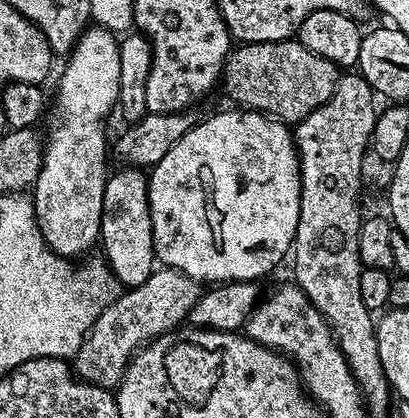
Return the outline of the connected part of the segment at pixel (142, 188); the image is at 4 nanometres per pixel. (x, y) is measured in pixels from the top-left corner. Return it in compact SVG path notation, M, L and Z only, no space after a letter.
M120 168L106 179L102 205L102 233L100 250L104 261L118 277L119 287L129 288L144 284L156 269L152 216L148 204L148 178L141 169Z

